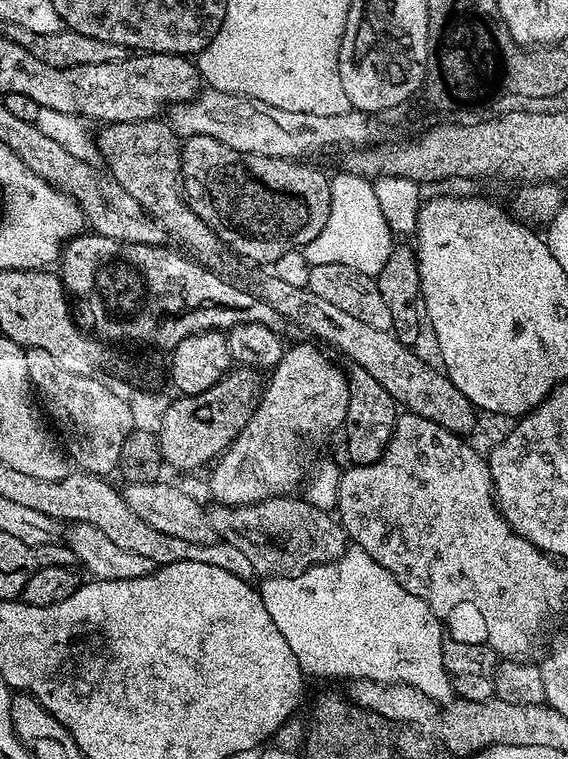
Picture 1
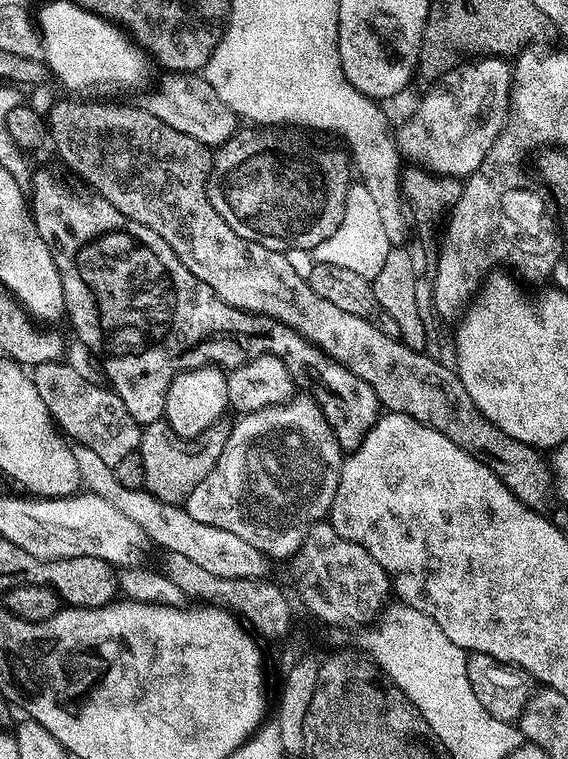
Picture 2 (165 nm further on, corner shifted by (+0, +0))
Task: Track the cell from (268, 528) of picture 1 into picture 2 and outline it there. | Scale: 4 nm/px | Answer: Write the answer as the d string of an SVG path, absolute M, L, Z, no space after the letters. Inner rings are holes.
M321 522L308 531L308 537L296 553L294 563L300 567L300 596L305 606L324 624L333 624L336 628L360 628L370 623L380 611L381 615L389 603L388 592L390 596L393 586L387 570L378 566L378 562L374 562L374 558L370 558L370 554L358 546L358 542L342 538L342 534L338 534L331 523Z

